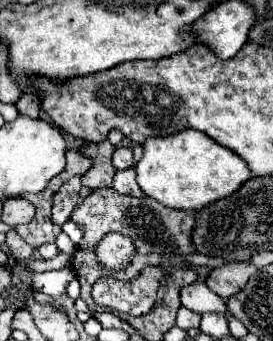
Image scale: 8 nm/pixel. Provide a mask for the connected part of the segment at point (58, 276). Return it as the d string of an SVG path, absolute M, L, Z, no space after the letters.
M70 266L54 272L44 272L44 274L34 274L34 286L40 288L48 296L58 296L66 292L68 280L74 278L74 270Z

